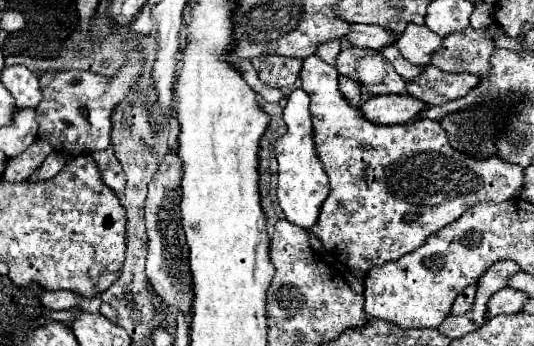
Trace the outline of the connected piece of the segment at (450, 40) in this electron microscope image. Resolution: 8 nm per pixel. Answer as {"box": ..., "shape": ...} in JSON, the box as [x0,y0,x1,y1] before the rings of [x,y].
{"box":[432,24,502,76],"shape":[[[492,24],[488,30],[466,28],[460,34],[450,34],[444,38],[440,52],[432,56],[432,64],[446,72],[470,72],[484,76],[490,72],[490,56],[496,50],[492,34],[502,30]]]}

